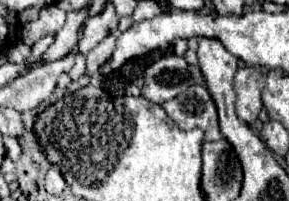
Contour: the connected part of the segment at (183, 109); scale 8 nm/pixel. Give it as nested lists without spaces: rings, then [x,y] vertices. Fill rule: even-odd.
[[[204,85],[188,87],[182,95],[168,101],[164,105],[164,109],[180,129],[200,127],[206,133],[204,141],[220,141],[222,139],[222,133],[218,127],[216,105]]]

